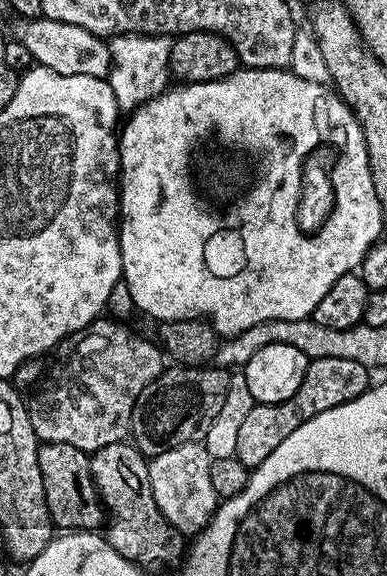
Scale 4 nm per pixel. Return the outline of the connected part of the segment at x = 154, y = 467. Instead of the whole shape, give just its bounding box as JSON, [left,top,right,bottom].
[148,442,218,536]

